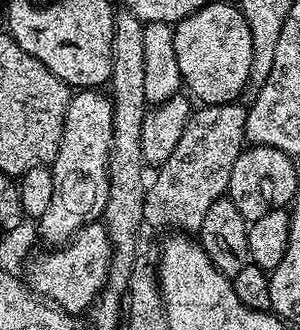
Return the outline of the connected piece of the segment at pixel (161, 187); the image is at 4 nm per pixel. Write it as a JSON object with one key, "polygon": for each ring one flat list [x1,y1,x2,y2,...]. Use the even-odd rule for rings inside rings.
{"polygon":[[239,100,227,101,221,105,204,105,197,108,188,118,182,131,182,139,178,139,178,147,170,151,170,159,155,170,156,182,147,186,144,195,143,224,152,229,160,229,163,225,173,225,176,231,198,231,202,227,202,219,206,219,206,211,210,211,210,203,225,196,230,183,230,171,234,171,234,159,246,147,246,119,248,110]]}

